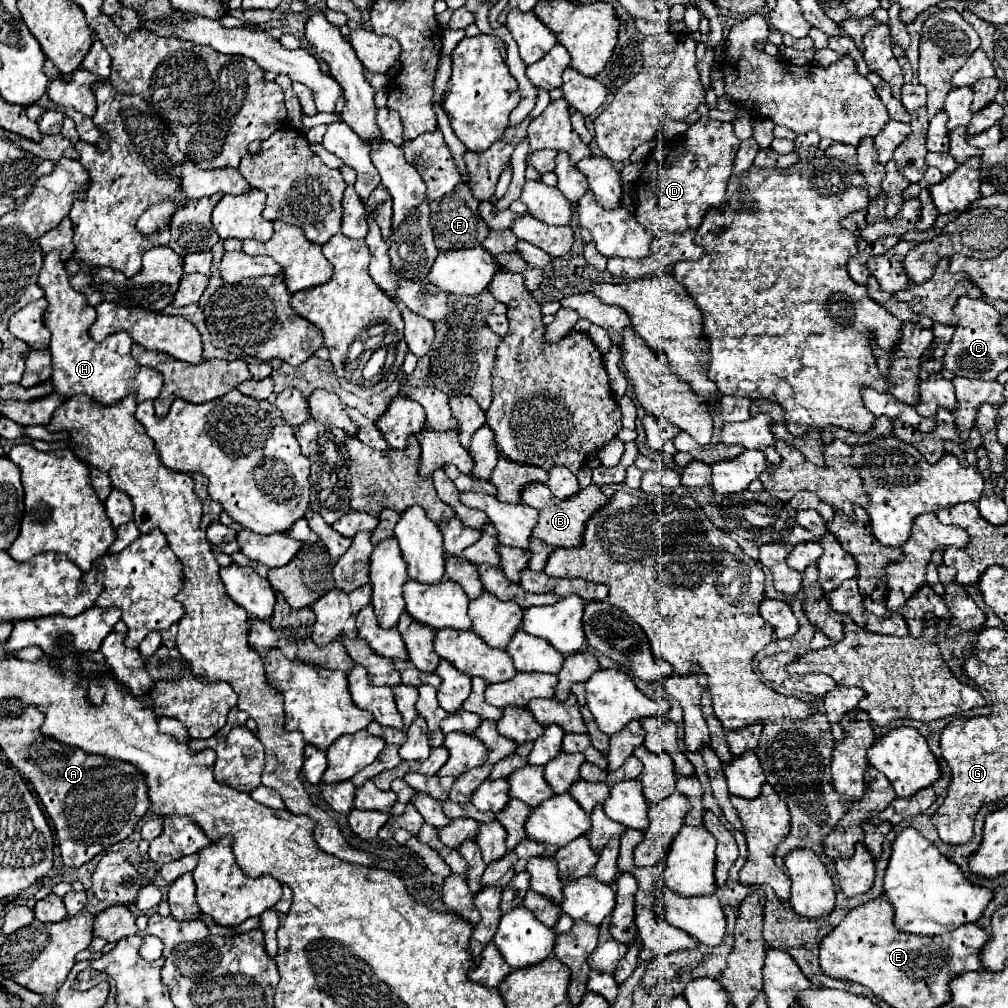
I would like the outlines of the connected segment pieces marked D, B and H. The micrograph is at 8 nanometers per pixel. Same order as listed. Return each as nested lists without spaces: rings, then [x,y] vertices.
[[[702,115],[702,119],[678,137],[674,151],[652,155],[646,159],[642,177],[634,183],[638,203],[636,203],[636,221],[650,231],[652,235],[652,255],[644,259],[608,259],[608,271],[624,279],[640,279],[646,275],[658,273],[666,265],[678,261],[694,261],[706,251],[694,243],[696,229],[700,227],[706,211],[710,207],[722,207],[726,195],[726,183],[732,175],[732,159],[740,147],[740,139],[734,135],[732,123],[720,123]]]
[[[530,483],[522,491],[522,501],[526,505],[538,509],[538,513],[540,513],[538,525],[534,529],[534,537],[544,543],[550,543],[554,547],[570,549],[570,547],[580,547],[584,529],[586,529],[586,521],[590,519],[590,515],[594,515],[594,511],[598,511],[598,507],[604,507],[608,503],[608,497],[596,485],[588,485],[580,493],[576,493],[572,499],[560,501],[560,499],[554,499],[554,495],[550,493],[550,489],[546,485]]]
[[[50,251],[44,255],[44,265],[38,275],[38,285],[44,289],[46,299],[50,303],[44,313],[44,325],[52,333],[52,341],[50,341],[52,369],[54,369],[52,381],[54,381],[54,391],[58,395],[72,397],[84,393],[94,401],[98,401],[100,405],[112,405],[132,393],[138,395],[140,403],[148,399],[156,399],[160,395],[164,385],[160,371],[136,363],[136,359],[130,353],[134,341],[126,331],[114,333],[106,337],[102,343],[96,343],[90,337],[88,329],[96,319],[96,309],[88,305],[86,295],[70,287],[70,275],[58,251]]]

